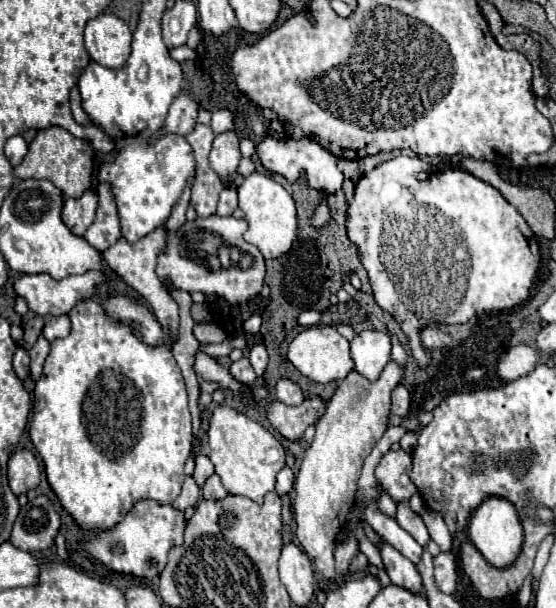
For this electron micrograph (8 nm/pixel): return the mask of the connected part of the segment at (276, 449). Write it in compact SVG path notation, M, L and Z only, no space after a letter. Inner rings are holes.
M219 406L209 424L209 446L211 462L215 464L215 474L221 478L229 494L239 494L263 502L263 496L275 490L275 476L285 466L285 450L279 440L265 430L261 424L249 420L245 414L235 412L229 406Z

